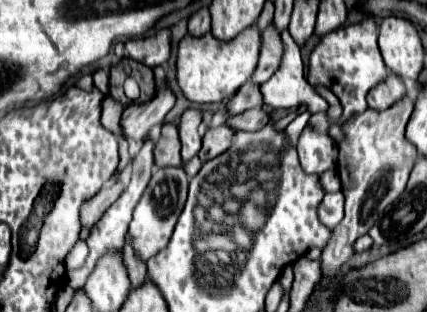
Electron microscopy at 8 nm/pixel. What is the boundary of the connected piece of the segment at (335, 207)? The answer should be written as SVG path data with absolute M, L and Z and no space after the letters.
M331 192L325 194L321 206L319 206L319 220L327 228L335 228L343 218L343 194L341 192Z

